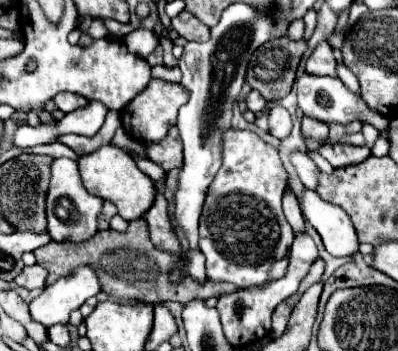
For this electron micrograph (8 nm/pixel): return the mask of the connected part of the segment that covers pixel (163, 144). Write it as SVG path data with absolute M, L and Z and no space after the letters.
M172 127L164 141L158 141L156 145L146 145L144 153L150 161L160 165L164 171L180 167L184 157L182 157L182 141L180 141L178 129Z

